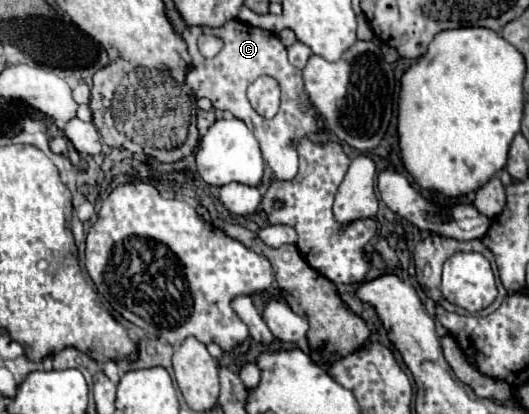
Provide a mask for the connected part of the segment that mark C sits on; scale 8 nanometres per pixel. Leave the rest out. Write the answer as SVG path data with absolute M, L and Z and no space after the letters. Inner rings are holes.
M230 20L220 28L208 28L208 26L188 26L182 32L182 38L188 42L188 52L192 56L194 70L188 72L186 84L196 90L196 98L208 98L212 100L216 110L230 112L234 118L246 122L246 126L254 132L262 156L266 164L272 168L276 180L292 180L298 172L298 150L296 144L302 138L314 138L316 134L316 120L312 108L308 108L308 96L302 86L302 72L294 68L288 62L286 48L278 40L276 34L268 30L254 28L250 24L244 24L240 20ZM200 34L216 34L224 40L224 48L214 58L204 58L198 52L196 40ZM254 76L272 76L278 80L282 88L282 106L272 120L264 120L258 116L248 98L246 98L246 86L254 82Z

